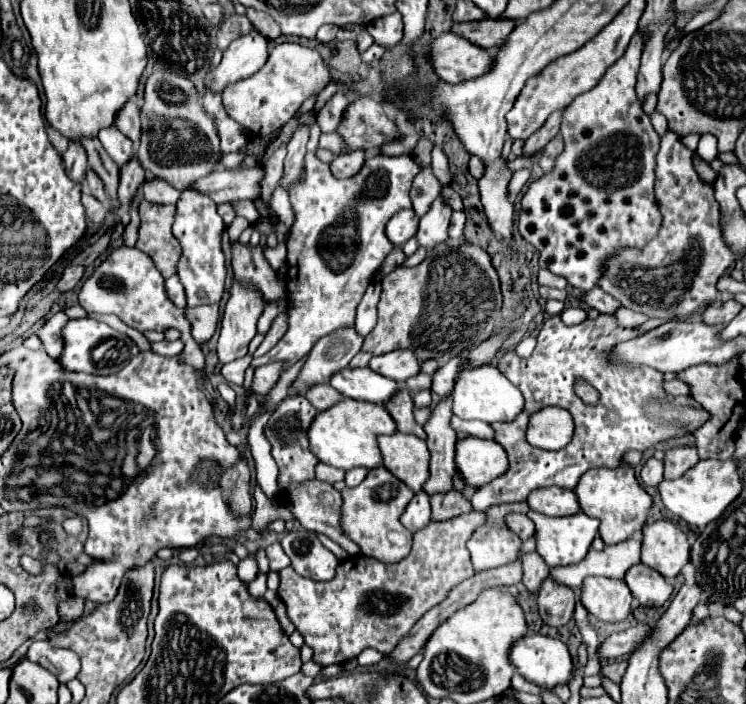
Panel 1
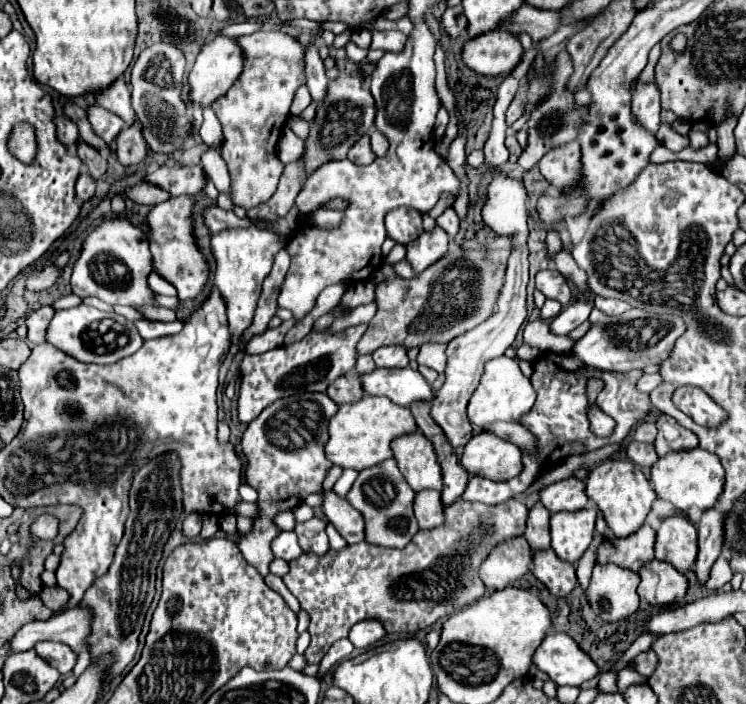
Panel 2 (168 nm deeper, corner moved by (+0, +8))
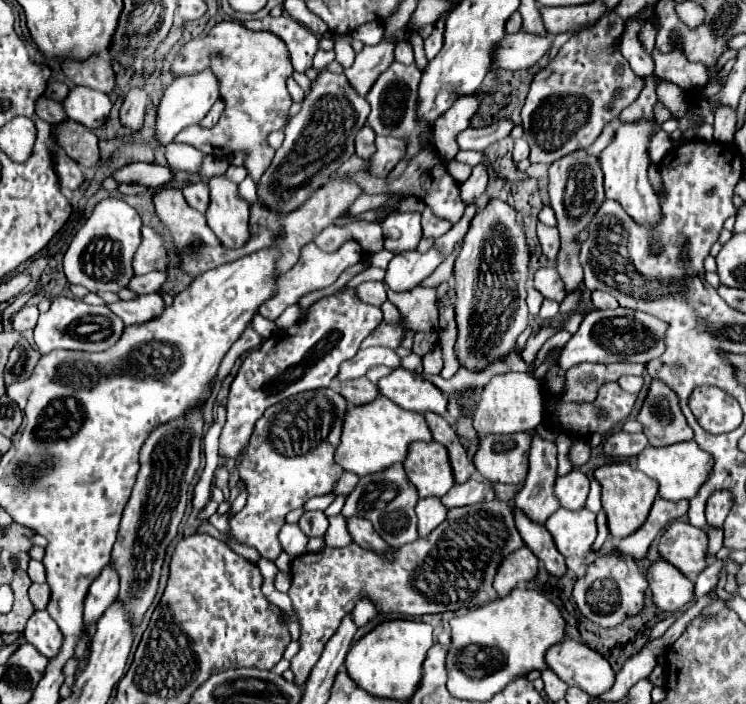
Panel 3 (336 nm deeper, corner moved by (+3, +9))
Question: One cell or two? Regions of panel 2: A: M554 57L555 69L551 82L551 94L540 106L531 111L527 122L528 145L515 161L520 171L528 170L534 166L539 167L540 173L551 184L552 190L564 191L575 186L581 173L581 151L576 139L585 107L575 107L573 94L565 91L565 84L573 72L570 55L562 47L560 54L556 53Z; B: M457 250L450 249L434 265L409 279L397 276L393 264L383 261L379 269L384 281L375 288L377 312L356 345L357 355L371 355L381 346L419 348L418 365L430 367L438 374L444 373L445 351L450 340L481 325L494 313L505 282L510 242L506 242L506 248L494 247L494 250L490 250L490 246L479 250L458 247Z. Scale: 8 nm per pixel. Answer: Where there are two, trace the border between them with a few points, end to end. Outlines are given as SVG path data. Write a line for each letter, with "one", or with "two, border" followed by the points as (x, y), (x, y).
A: two, border (575, 140), (565, 141), (550, 148), (540, 158), (537, 165)
B: two, border (446, 345), (443, 343), (427, 342), (419, 348)

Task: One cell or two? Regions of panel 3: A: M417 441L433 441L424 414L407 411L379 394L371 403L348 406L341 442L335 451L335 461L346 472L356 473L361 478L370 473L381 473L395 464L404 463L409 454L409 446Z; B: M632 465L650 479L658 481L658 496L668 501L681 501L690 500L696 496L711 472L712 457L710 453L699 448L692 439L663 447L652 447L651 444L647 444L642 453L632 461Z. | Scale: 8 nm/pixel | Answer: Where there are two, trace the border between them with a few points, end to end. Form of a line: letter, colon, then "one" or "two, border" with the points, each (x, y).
A: one
B: one

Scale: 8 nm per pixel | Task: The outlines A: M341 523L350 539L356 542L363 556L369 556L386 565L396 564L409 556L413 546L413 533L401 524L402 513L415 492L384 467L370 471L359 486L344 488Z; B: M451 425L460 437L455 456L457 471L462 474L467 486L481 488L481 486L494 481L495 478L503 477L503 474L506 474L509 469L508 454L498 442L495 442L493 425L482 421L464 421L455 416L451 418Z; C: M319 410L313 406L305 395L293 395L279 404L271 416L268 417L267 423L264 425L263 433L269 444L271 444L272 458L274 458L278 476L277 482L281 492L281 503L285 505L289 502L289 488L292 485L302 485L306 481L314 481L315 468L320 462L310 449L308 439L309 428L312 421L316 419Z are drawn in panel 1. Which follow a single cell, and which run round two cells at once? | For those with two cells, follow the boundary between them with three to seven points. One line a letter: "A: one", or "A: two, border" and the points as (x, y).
A: one
B: two, border (460, 438), (473, 435), (494, 440)
C: one

